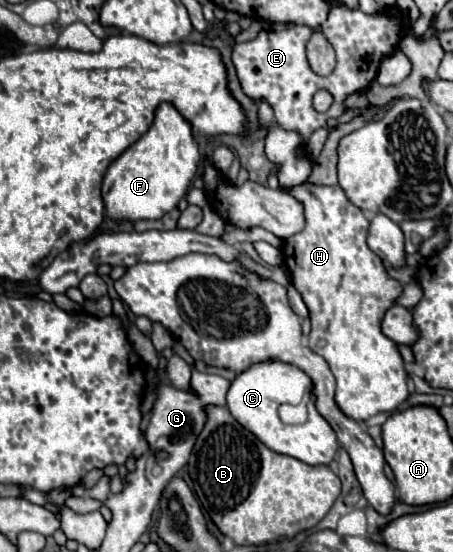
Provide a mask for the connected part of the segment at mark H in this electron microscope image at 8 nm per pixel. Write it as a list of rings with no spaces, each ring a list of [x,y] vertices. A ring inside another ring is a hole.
[[[272,126],[266,138],[266,156],[274,164],[280,164],[280,186],[290,186],[290,194],[304,204],[306,212],[306,228],[286,238],[282,256],[294,288],[300,292],[304,304],[310,310],[312,328],[308,334],[308,348],[328,362],[336,378],[336,404],[346,416],[354,420],[368,420],[380,412],[396,412],[408,398],[408,374],[398,352],[398,344],[382,334],[380,324],[386,310],[396,304],[396,298],[402,294],[404,286],[402,282],[388,276],[382,260],[368,248],[366,238],[370,222],[360,208],[348,202],[344,190],[340,190],[340,186],[314,186],[306,182],[312,170],[312,162],[306,158],[302,146],[304,140],[300,134],[288,134],[284,128]]]

